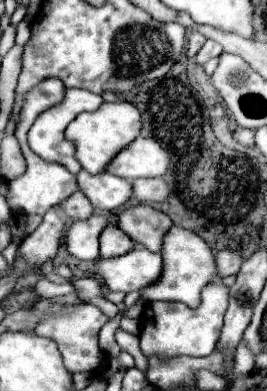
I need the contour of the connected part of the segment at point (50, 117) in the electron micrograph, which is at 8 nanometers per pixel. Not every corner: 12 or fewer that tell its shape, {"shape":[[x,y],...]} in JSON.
{"shape":[[66,88],[44,110],[28,144],[46,162],[82,170],[64,130],[80,112],[102,104],[98,94]]}

